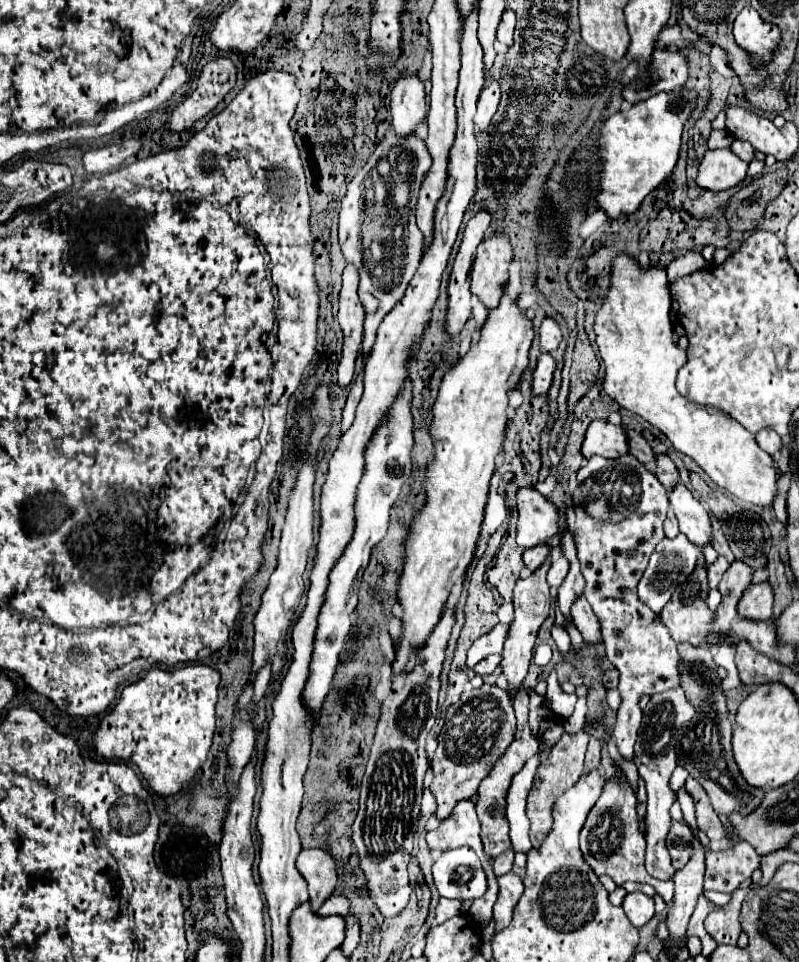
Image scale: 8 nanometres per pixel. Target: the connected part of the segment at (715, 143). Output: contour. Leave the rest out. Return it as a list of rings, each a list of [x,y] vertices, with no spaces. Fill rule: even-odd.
[[[713,130],[709,136],[709,148],[729,148],[735,138],[727,130]]]

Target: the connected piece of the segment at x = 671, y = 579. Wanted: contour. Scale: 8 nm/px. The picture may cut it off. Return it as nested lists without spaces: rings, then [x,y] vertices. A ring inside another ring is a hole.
[[[677,534],[675,538],[663,538],[663,540],[657,544],[657,548],[655,548],[651,560],[649,560],[649,566],[647,566],[643,578],[641,578],[639,586],[637,586],[639,600],[645,602],[653,612],[659,614],[659,610],[669,602],[669,598],[671,598],[671,594],[675,592],[675,588],[677,588],[679,584],[683,584],[683,582],[689,578],[689,574],[695,570],[697,560],[699,560],[701,556],[703,556],[701,548],[697,548],[697,546],[691,544],[691,542],[687,542],[685,534]]]

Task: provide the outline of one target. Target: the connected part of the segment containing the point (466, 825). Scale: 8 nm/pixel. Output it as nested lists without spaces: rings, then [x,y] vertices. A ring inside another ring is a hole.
[[[463,800],[455,806],[451,816],[447,816],[437,830],[427,832],[427,844],[431,850],[441,848],[441,850],[451,850],[459,846],[469,846],[477,852],[481,860],[489,860],[483,854],[483,844],[479,838],[481,824],[477,820],[475,812],[475,802]]]

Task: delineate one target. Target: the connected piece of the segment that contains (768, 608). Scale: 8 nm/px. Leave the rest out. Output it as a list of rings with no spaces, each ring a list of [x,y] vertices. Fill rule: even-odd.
[[[769,582],[749,586],[743,598],[739,600],[739,616],[753,620],[769,618],[773,616],[773,600],[775,600],[775,592]]]

